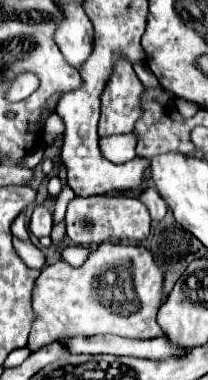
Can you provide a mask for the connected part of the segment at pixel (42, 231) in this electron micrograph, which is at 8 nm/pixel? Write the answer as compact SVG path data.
M44 204L37 205L31 216L31 224L29 224L31 234L35 234L37 238L41 238L41 236L50 236L52 228L52 214Z

